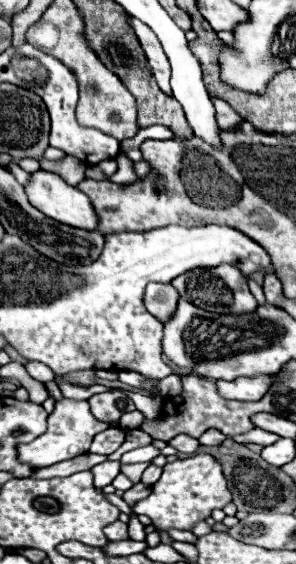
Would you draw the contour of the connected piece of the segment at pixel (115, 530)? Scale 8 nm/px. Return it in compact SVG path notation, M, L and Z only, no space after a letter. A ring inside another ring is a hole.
M116 520L104 528L104 533L110 541L128 539L128 526L126 523L123 523L120 520Z

